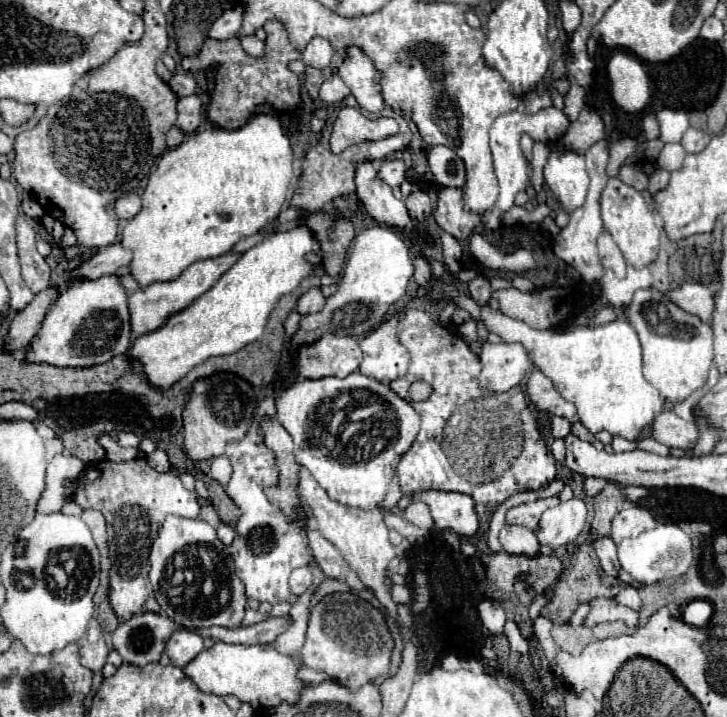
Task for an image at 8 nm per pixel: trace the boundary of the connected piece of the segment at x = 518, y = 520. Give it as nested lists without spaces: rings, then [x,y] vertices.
[[[553,496],[553,498],[543,498],[543,500],[535,500],[535,502],[527,502],[527,504],[521,504],[521,506],[515,506],[507,512],[507,522],[509,524],[519,524],[519,526],[525,526],[529,530],[535,530],[537,524],[539,524],[539,518],[541,514],[547,510],[547,508],[553,508],[559,504],[559,498]]]

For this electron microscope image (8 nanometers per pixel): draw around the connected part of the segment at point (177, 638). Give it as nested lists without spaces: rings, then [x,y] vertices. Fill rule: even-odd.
[[[175,630],[165,646],[165,654],[169,656],[173,666],[185,666],[189,664],[201,650],[203,650],[203,638],[199,632],[193,630]]]

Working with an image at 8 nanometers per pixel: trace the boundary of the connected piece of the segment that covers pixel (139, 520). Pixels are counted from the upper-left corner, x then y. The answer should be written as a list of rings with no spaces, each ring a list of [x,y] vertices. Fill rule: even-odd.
[[[135,458],[123,464],[103,460],[103,462],[97,462],[95,468],[87,468],[87,476],[89,478],[85,488],[81,488],[81,492],[77,492],[73,500],[81,508],[99,510],[107,520],[109,558],[111,558],[111,572],[109,572],[111,596],[109,598],[119,620],[129,620],[129,616],[143,612],[143,604],[153,592],[147,578],[149,552],[165,516],[177,514],[183,518],[197,518],[201,506],[195,492],[185,490],[181,480],[175,474],[161,474],[153,470],[147,464],[147,460]]]

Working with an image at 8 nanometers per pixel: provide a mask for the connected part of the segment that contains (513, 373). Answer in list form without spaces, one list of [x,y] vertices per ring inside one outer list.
[[[483,342],[479,358],[483,364],[479,382],[493,392],[507,392],[533,372],[533,362],[521,344]]]

